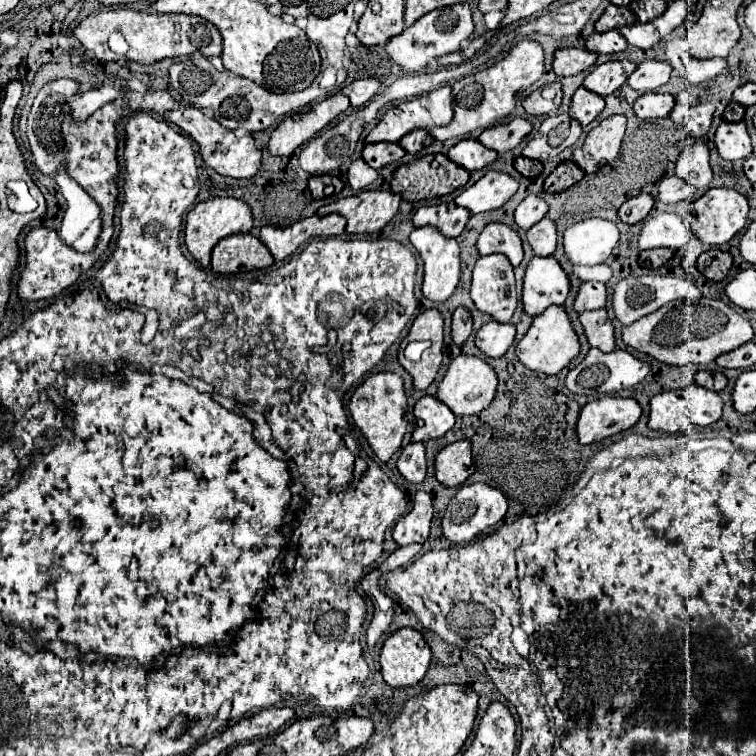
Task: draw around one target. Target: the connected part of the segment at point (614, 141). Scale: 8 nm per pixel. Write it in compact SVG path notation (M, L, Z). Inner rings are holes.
M623 115L603 119L597 127L589 131L585 143L573 151L573 161L585 173L595 173L601 165L611 163L619 155L625 123L627 119Z

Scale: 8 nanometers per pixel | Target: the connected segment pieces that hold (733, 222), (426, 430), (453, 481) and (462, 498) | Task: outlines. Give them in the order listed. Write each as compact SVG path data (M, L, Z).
M709 189L703 197L699 197L697 201L691 203L689 213L691 213L689 227L701 243L723 245L723 243L731 241L731 237L745 227L749 205L747 205L745 195L737 193L735 189Z
M431 395L421 397L415 403L413 413L415 413L415 431L411 435L411 441L425 443L429 439L443 437L455 425L455 415L449 411L449 407Z
M455 441L441 449L435 457L435 477L445 487L457 487L473 475L473 461L471 461L471 443L469 441Z
M473 483L473 485L463 485L459 493L449 501L445 515L443 515L443 535L453 541L453 543L469 543L475 539L479 533L483 533L487 527L495 525L501 521L507 513L507 499L499 489L493 489L485 483Z

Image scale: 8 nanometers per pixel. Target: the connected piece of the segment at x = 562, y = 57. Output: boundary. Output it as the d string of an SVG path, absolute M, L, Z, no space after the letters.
M557 49L553 59L553 71L559 77L571 77L593 67L595 61L597 53L591 53L587 49Z

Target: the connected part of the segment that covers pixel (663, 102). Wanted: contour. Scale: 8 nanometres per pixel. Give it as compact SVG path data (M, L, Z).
M647 93L641 95L633 103L633 111L639 119L657 119L657 117L667 117L675 105L673 95L665 93Z

